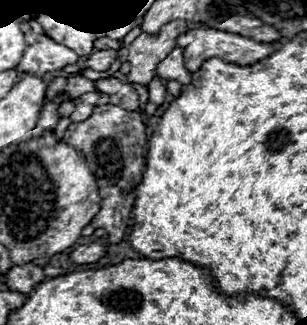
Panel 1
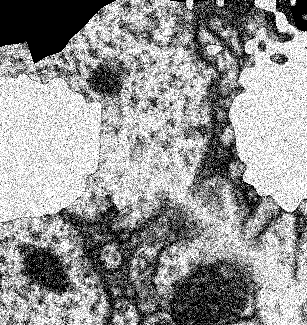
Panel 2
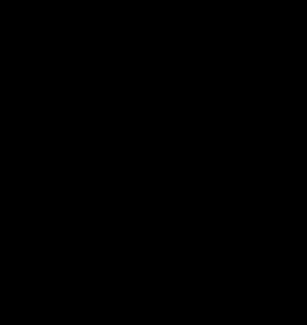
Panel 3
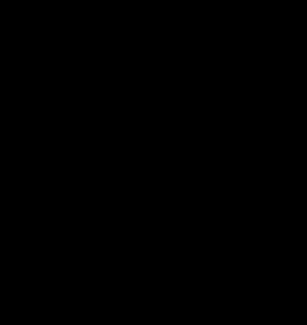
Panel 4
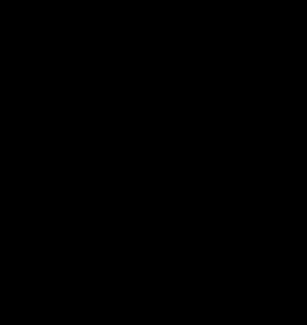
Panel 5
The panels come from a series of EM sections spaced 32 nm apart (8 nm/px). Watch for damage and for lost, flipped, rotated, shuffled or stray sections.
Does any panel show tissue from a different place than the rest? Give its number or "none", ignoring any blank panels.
none

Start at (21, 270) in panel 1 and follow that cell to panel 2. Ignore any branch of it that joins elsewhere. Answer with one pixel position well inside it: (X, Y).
(125, 320)

